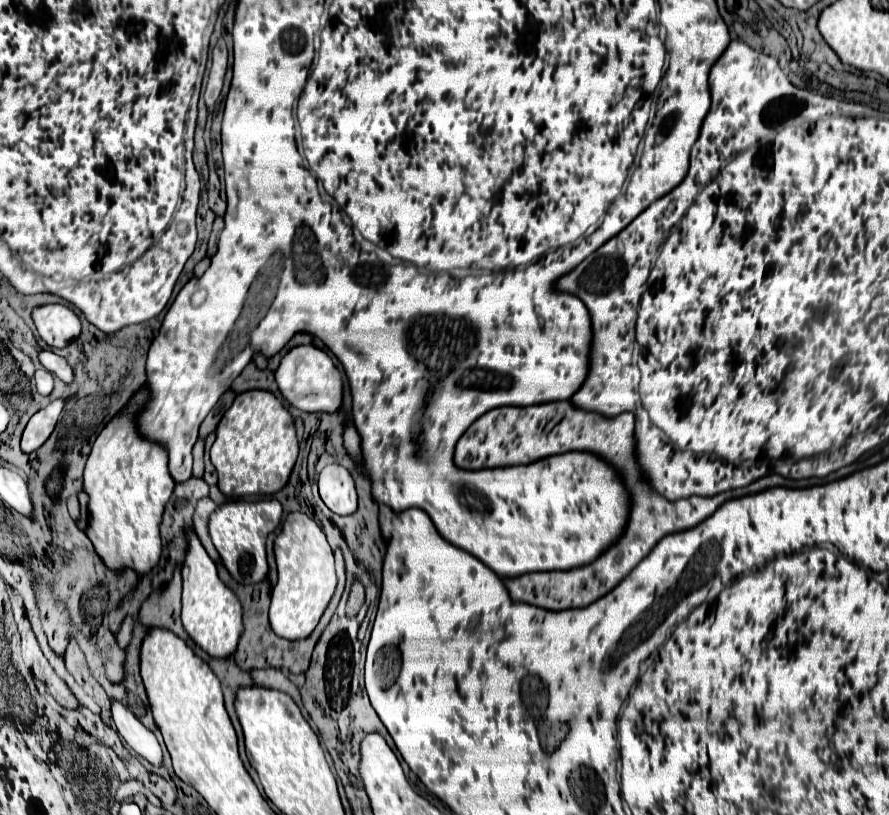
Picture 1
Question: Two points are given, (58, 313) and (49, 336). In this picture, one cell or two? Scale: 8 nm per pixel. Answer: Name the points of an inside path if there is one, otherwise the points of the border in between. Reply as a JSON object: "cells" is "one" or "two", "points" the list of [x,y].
{"cells":"one","points":[[45,333]]}

